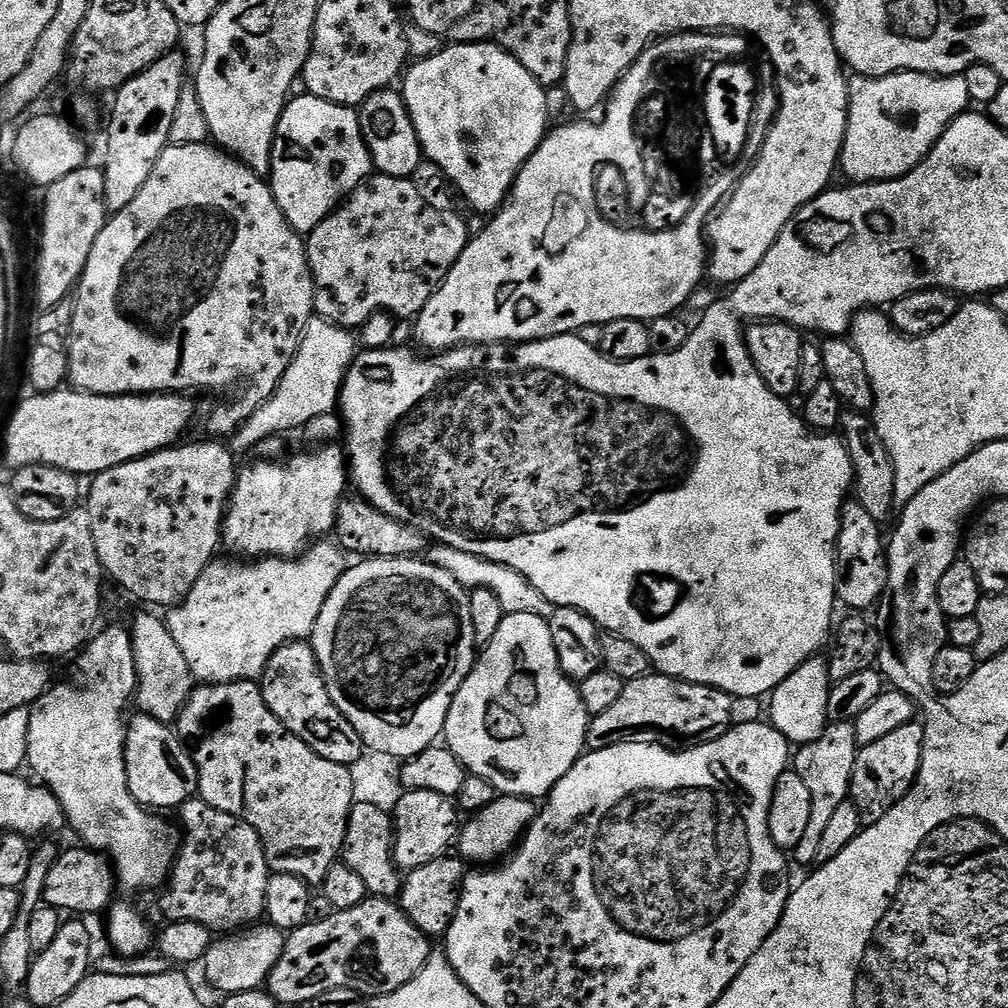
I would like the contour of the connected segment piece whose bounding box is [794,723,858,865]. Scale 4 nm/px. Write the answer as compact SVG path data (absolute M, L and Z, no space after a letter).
M829 723L828 727L824 729L824 733L814 742L799 745L795 749L794 771L810 789L810 802L812 803L810 826L806 826L806 835L794 849L794 856L798 863L811 865L815 861L818 846L822 846L822 833L826 831L826 826L830 823L834 810L838 810L838 806L842 806L842 802L849 799L857 751L855 723Z

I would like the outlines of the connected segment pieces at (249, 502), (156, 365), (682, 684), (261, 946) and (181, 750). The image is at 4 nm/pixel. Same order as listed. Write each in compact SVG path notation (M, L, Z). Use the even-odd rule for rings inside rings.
M332 444L317 452L304 452L293 458L289 464L284 462L260 462L249 468L241 467L236 477L236 486L228 501L224 517L222 544L232 552L245 552L248 558L295 558L305 551L307 536L324 538L336 527L336 507L345 499L344 487L349 487L350 473L343 447Z
M203 142L201 144L172 144L165 148L154 166L154 174L142 186L134 202L126 210L115 213L105 223L103 230L90 250L86 270L80 275L80 282L74 292L72 304L72 327L68 341L68 380L73 389L93 392L96 396L130 396L133 394L155 394L175 392L177 394L197 394L196 392L216 392L219 388L232 388L235 384L244 384L240 396L220 404L208 420L208 428L213 437L235 437L236 431L274 394L282 374L290 370L294 354L304 337L308 323L314 318L316 307L316 287L312 281L312 271L308 261L308 246L305 237L292 229L286 214L278 206L272 193L271 183L261 173L219 146Z
M649 674L629 680L618 702L603 714L591 717L588 725L587 747L606 750L606 746L626 742L646 742L665 746L695 746L709 744L728 733L733 727L730 718L732 697L705 684L675 680L673 676Z
M267 922L259 926L249 926L239 932L221 935L213 939L210 950L204 956L202 961L204 976L220 991L220 994L259 988L278 966L285 939L285 933L278 928L273 928Z
M143 714L131 717L124 729L124 777L130 794L149 810L179 809L200 791L196 763L184 741L169 725Z

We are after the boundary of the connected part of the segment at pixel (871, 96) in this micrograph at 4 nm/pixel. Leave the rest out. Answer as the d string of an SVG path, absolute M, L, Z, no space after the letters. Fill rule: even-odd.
M895 72L889 76L853 75L848 82L848 125L840 151L839 171L845 172L852 184L897 180L925 160L938 138L942 138L944 131L969 108L970 90L966 90L963 74L932 76L928 72Z

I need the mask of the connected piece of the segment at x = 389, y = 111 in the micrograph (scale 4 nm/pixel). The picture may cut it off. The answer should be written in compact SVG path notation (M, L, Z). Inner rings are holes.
M396 90L375 92L365 100L359 109L360 129L372 154L372 163L377 173L397 178L412 178L417 174L422 161L420 139L408 108L404 105L403 95Z

